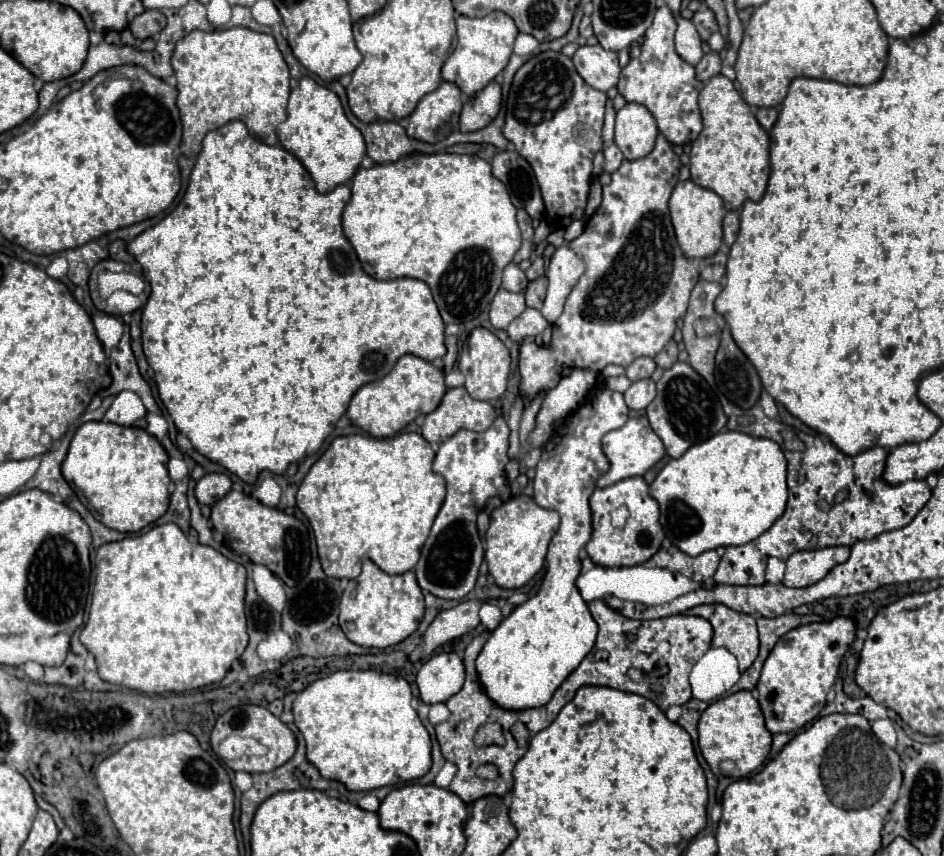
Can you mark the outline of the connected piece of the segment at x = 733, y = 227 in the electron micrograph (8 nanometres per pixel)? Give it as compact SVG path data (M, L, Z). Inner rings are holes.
M731 210L723 220L723 242L731 246L737 240L737 232L739 232L739 212Z

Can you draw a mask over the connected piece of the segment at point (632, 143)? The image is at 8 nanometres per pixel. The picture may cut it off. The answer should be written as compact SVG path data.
M625 104L617 112L615 144L621 148L625 160L639 160L651 154L659 130L651 112L641 104Z

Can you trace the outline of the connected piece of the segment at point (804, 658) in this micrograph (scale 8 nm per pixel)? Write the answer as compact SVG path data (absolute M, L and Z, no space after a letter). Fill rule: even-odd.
M843 616L831 622L815 622L793 628L779 638L763 664L757 684L757 700L765 716L765 726L771 734L795 732L821 714L825 708L827 692L837 678L841 658L853 638L855 622Z

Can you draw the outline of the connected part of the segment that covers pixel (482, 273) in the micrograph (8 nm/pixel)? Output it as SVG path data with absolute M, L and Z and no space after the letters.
M413 154L409 158L401 158L397 162L391 164L375 164L373 168L359 168L357 174L351 180L351 200L343 210L343 232L347 236L347 240L351 242L351 246L355 248L359 262L363 266L363 270L377 278L377 280L391 280L391 278L401 278L401 276L409 276L409 278L417 278L423 280L435 298L435 304L439 308L439 314L443 318L445 324L463 324L469 322L473 318L477 318L493 300L495 292L501 286L501 272L503 268L513 260L515 252L521 246L521 232L515 220L517 208L511 204L509 200L509 192L505 188L505 184L501 184L493 174L491 174L491 164L481 160L479 156L465 156L465 154Z

